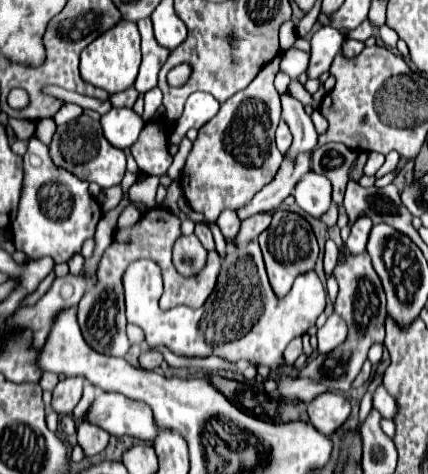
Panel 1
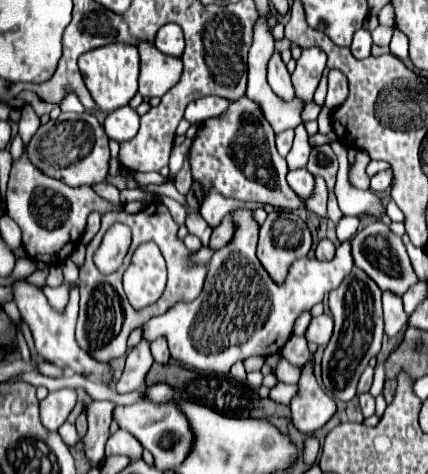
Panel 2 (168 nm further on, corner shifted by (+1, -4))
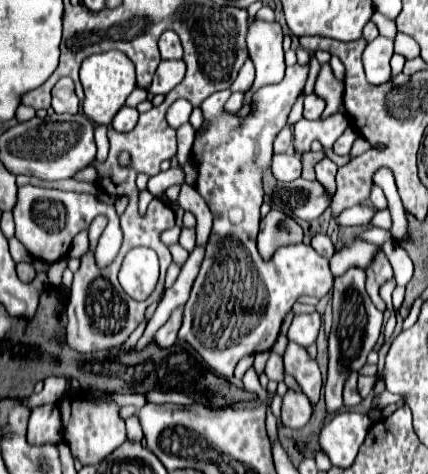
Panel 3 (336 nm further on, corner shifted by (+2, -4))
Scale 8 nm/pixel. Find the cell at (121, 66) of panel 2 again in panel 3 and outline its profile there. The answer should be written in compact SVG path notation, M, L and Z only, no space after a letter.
M109 50L109 52L87 56L83 60L83 64L81 64L81 84L83 84L83 90L85 90L83 112L95 124L109 126L111 120L113 120L113 116L125 104L127 96L137 86L137 80L135 80L135 64L131 62L131 58L127 54L123 54L119 50Z

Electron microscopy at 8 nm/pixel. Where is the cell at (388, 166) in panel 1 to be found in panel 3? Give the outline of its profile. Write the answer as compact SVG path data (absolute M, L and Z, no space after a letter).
M371 186L371 196L369 196L369 202L373 204L373 208L377 210L383 210L387 206L387 198L383 196L383 190L379 186Z

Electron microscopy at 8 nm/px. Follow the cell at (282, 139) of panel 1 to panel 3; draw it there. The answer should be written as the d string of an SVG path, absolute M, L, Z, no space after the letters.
M287 126L287 128L283 128L283 130L279 132L279 136L275 138L275 154L287 154L287 152L291 152L291 140L293 140L291 128Z

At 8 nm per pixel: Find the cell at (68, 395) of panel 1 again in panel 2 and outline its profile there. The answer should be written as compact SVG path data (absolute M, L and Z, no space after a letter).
M62 388L58 392L50 392L40 402L40 422L50 432L56 432L66 422L74 406L76 406L76 390Z

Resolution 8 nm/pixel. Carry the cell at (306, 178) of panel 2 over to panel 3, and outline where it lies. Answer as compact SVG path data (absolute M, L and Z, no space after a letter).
M275 154L271 162L271 170L277 180L291 182L301 176L301 160L293 154Z

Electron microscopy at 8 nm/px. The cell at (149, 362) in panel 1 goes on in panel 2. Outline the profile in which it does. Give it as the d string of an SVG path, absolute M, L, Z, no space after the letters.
M160 336L160 338L156 338L152 342L152 356L160 364L168 364L170 362L170 352L168 352L168 344L166 344L164 336Z

